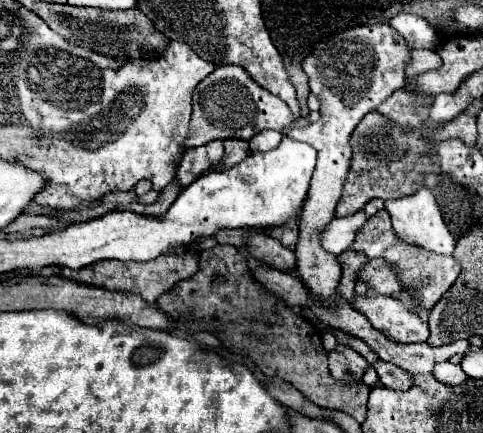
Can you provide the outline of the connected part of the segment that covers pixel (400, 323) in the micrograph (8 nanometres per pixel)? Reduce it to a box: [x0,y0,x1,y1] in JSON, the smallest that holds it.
[350,288,428,342]

